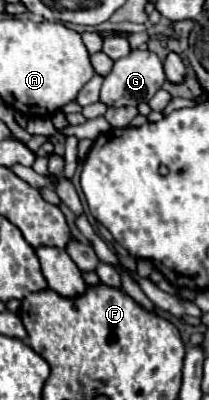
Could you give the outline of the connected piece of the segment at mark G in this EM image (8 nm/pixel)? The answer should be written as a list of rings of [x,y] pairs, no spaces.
[[[132,50],[128,56],[114,62],[112,72],[104,78],[100,100],[108,106],[128,106],[128,104],[136,106],[140,102],[148,102],[164,82],[166,82],[166,74],[164,74],[162,60],[150,50],[146,52]]]

